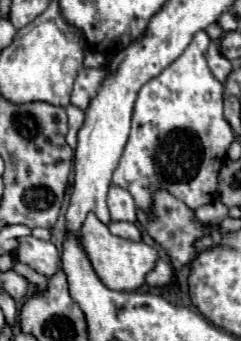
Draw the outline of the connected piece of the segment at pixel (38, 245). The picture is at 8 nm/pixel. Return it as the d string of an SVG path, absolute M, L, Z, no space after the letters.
M32 235L20 237L16 247L16 259L30 265L36 273L50 277L60 267L60 255L50 241L36 239Z

